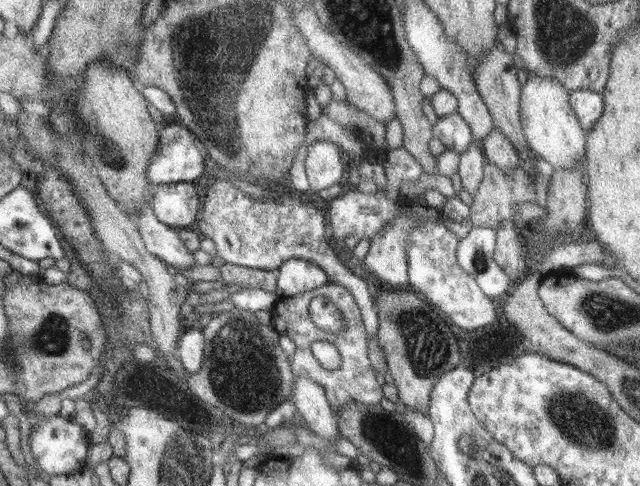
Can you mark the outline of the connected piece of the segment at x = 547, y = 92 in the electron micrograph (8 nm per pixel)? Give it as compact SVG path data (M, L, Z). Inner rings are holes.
M530 75L521 88L520 118L528 144L554 169L574 168L584 160L584 127L568 104L568 92L554 79Z

